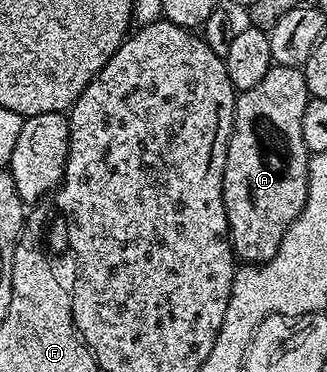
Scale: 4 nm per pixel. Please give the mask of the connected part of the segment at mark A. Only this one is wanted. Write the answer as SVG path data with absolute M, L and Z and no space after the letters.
M282 64L269 68L257 85L236 97L223 202L233 255L246 265L265 264L273 257L307 202L311 154L303 146L303 109L309 97L304 71Z

